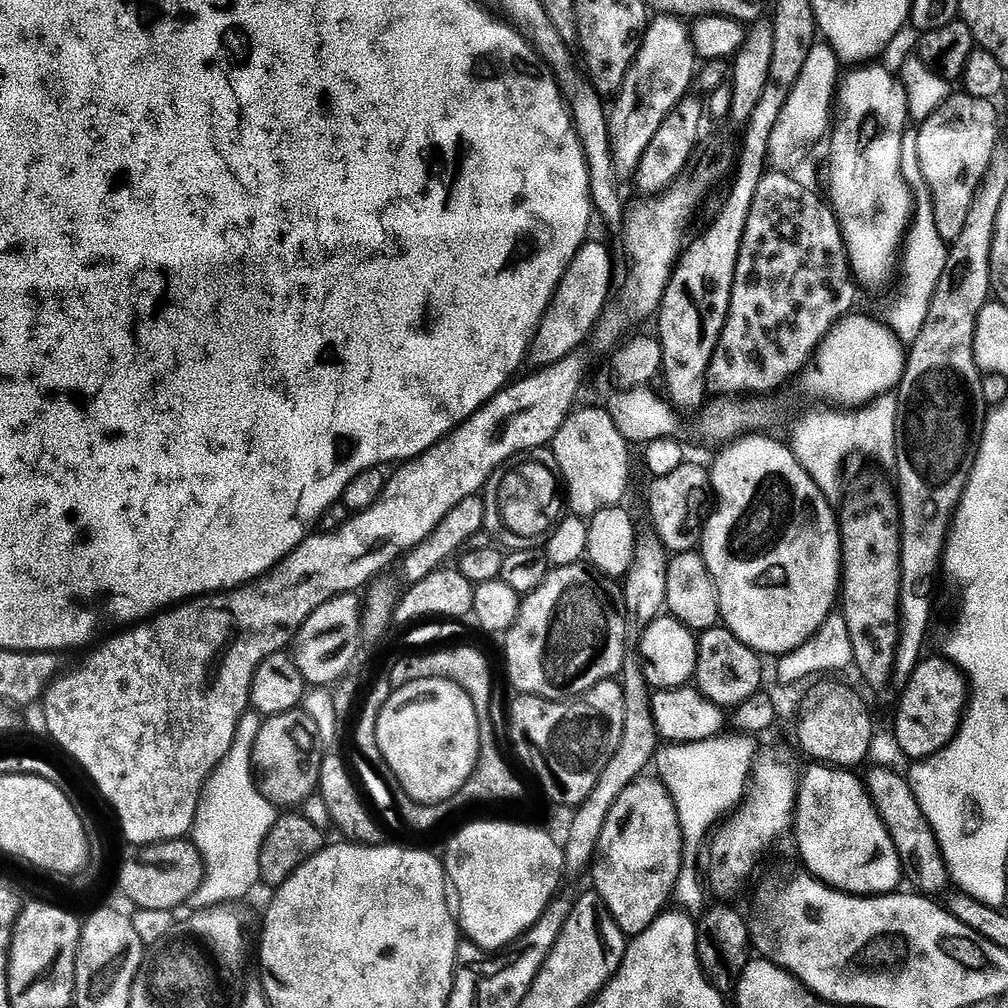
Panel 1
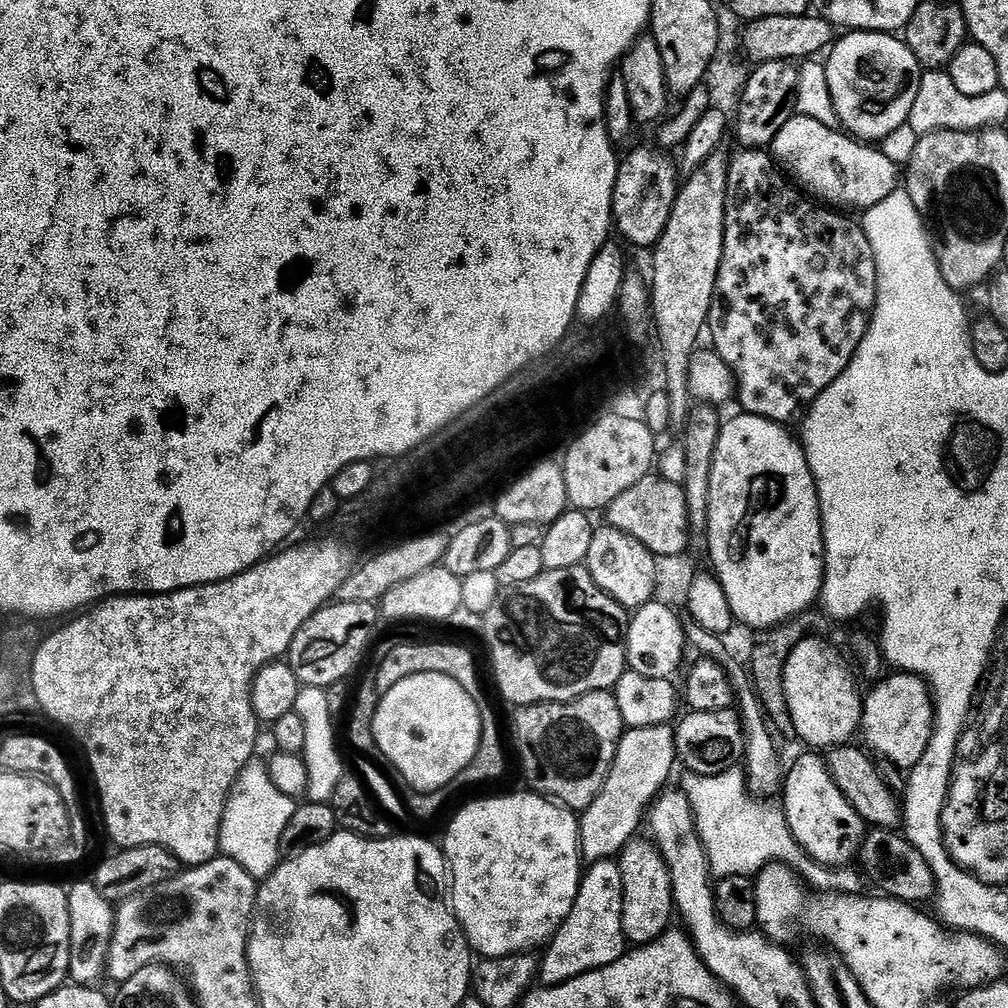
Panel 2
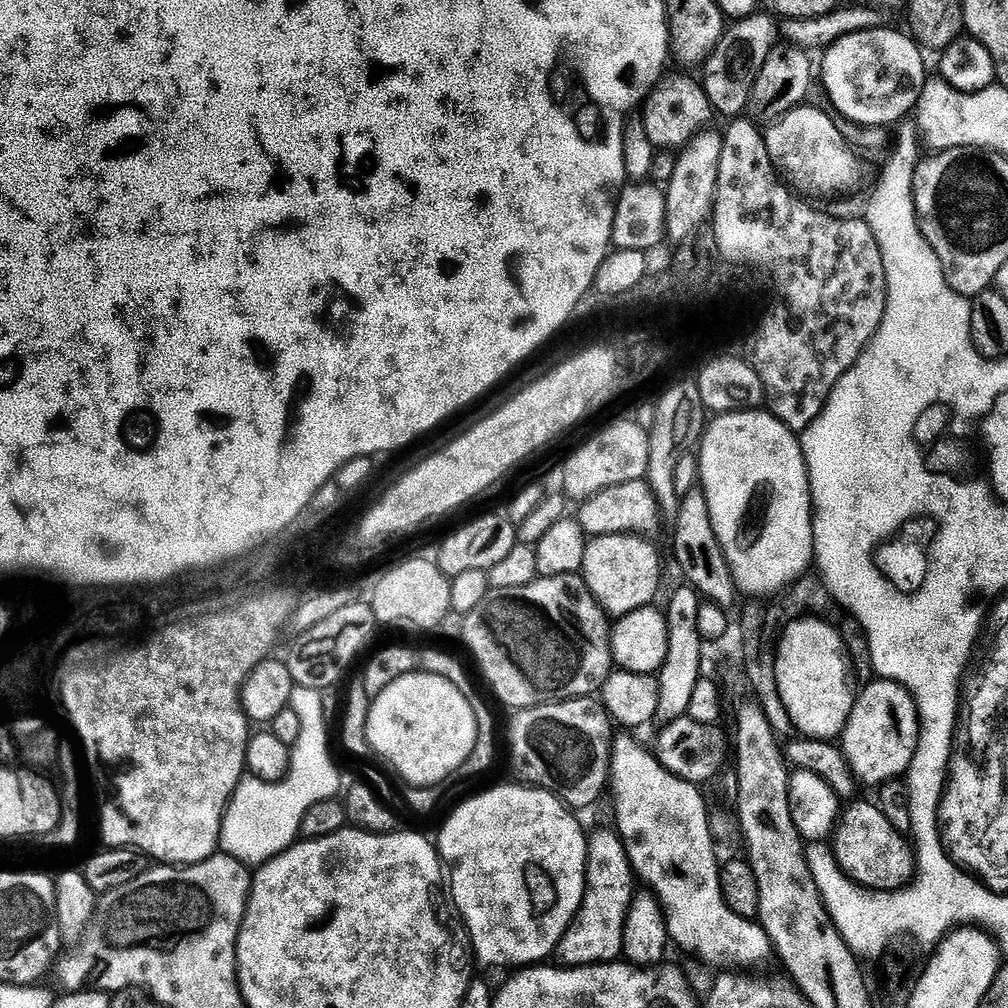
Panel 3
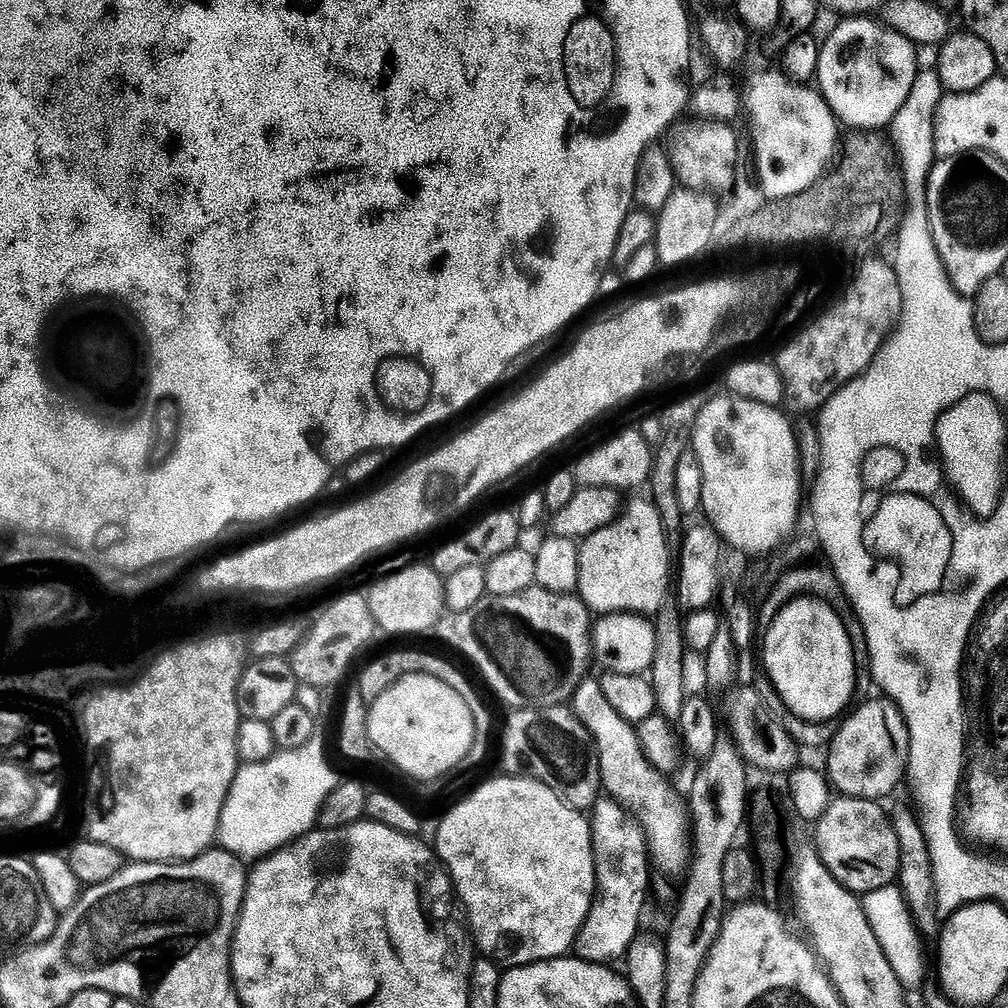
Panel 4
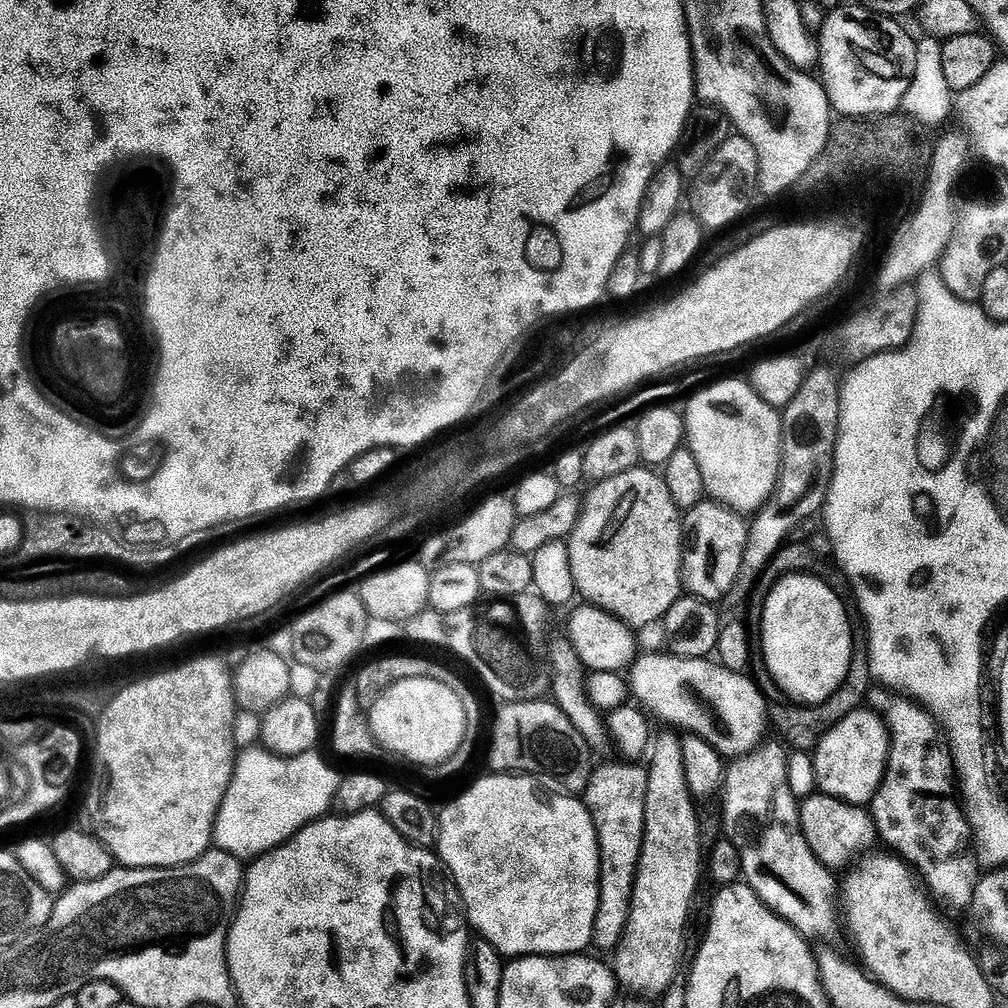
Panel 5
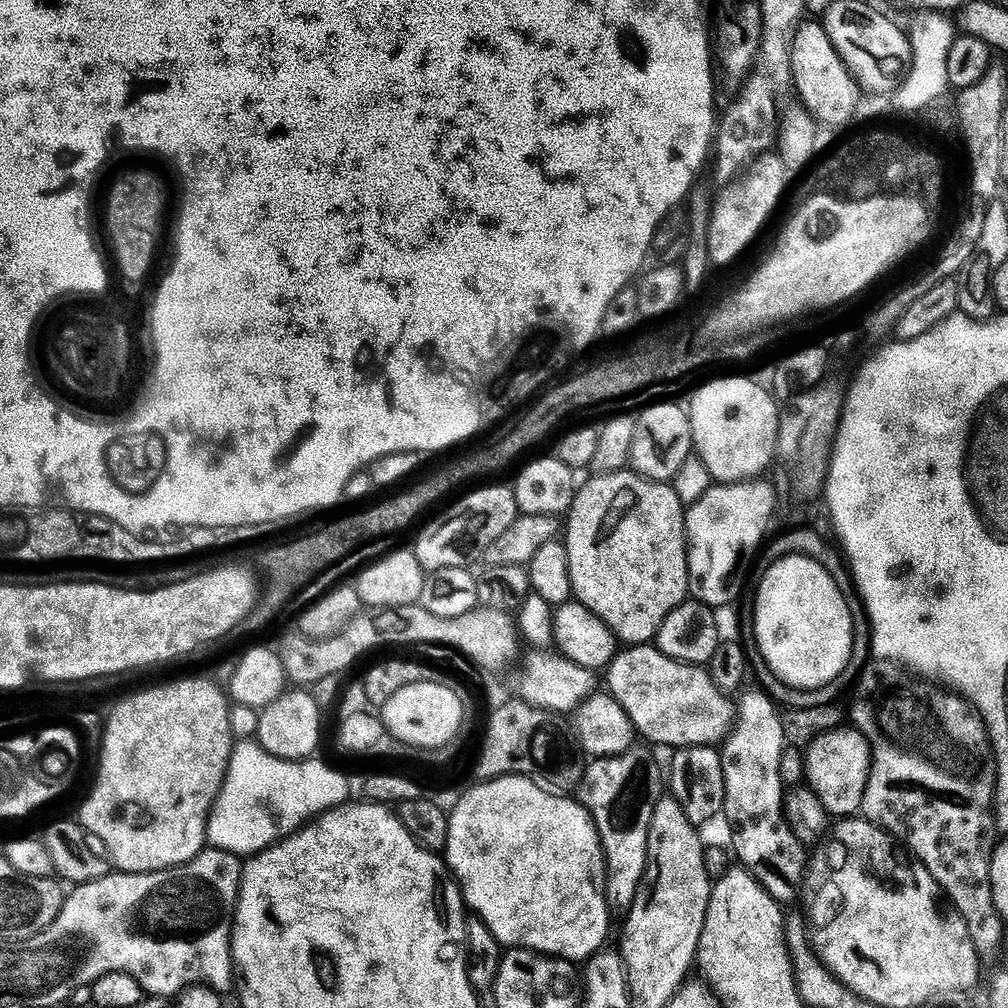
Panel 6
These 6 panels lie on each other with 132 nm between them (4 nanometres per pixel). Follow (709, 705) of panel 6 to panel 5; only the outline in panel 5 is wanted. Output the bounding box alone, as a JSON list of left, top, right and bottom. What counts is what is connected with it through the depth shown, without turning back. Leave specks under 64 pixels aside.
[630,654,770,758]

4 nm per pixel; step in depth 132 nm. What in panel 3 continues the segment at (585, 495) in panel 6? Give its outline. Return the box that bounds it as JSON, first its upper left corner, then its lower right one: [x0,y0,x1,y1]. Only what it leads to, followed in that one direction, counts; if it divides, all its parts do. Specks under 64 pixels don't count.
[582,534,662,618]

